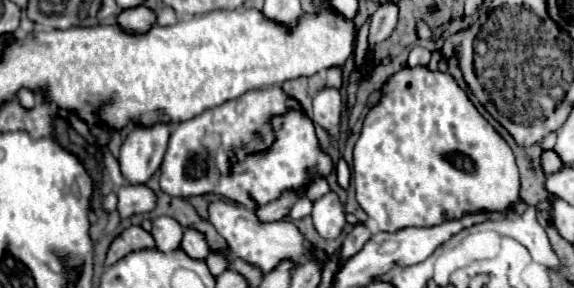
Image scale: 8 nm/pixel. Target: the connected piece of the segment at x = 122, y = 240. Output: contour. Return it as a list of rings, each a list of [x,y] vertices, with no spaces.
[[[130,226],[126,232],[116,236],[112,242],[108,256],[106,256],[106,266],[116,264],[124,256],[128,256],[134,250],[144,250],[144,248],[154,248],[154,238],[150,232],[142,230],[140,226]]]

